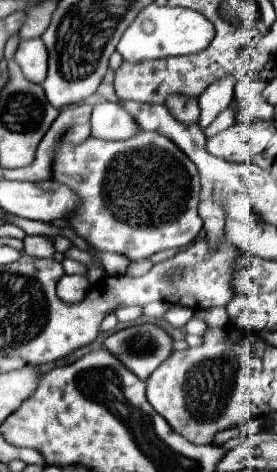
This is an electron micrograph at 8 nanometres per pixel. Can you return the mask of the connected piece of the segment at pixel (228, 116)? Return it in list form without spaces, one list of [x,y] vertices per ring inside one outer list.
[[[231,107],[225,109],[223,113],[219,113],[219,117],[207,129],[203,129],[203,133],[219,133],[219,131],[235,125],[235,113],[237,113],[237,109],[231,109]]]

